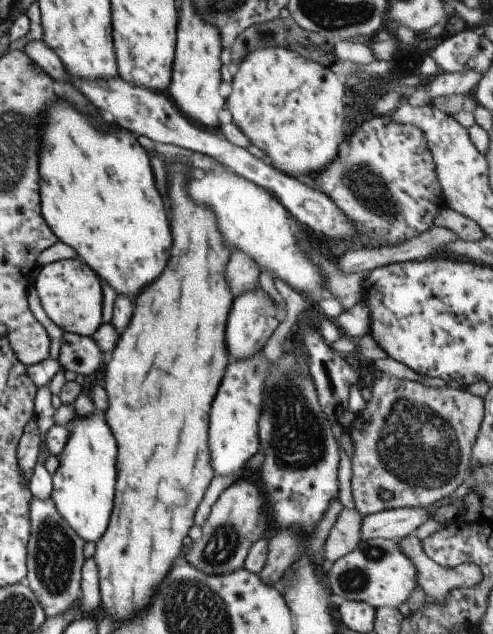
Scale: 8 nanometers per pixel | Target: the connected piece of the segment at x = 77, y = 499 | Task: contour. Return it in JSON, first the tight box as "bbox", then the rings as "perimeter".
{"bbox":[51,411,115,542],"perimeter":[[[93,411],[87,416],[76,416],[67,442],[57,456],[58,466],[51,477],[51,500],[57,514],[84,542],[95,542],[105,532],[113,504],[115,450],[113,436],[103,424],[101,414]]]}

